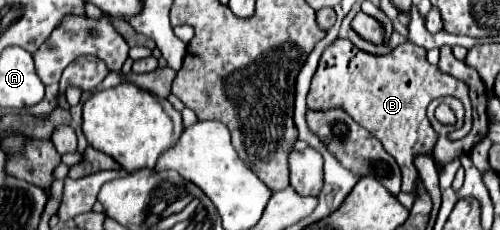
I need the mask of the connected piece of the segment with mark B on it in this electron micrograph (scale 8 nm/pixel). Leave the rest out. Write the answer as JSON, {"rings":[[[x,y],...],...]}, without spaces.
{"rings":[[[336,38],[320,58],[306,102],[310,110],[342,108],[348,116],[352,116],[356,124],[366,128],[382,142],[382,146],[386,146],[390,156],[400,160],[401,191],[416,192],[416,182],[420,178],[414,166],[416,154],[432,156],[438,138],[428,122],[426,108],[434,98],[440,96],[456,96],[462,102],[464,124],[450,133],[449,139],[455,141],[464,138],[472,128],[472,105],[466,84],[432,66],[426,60],[424,48],[404,42],[384,56],[374,56],[356,48],[348,38]]]}

